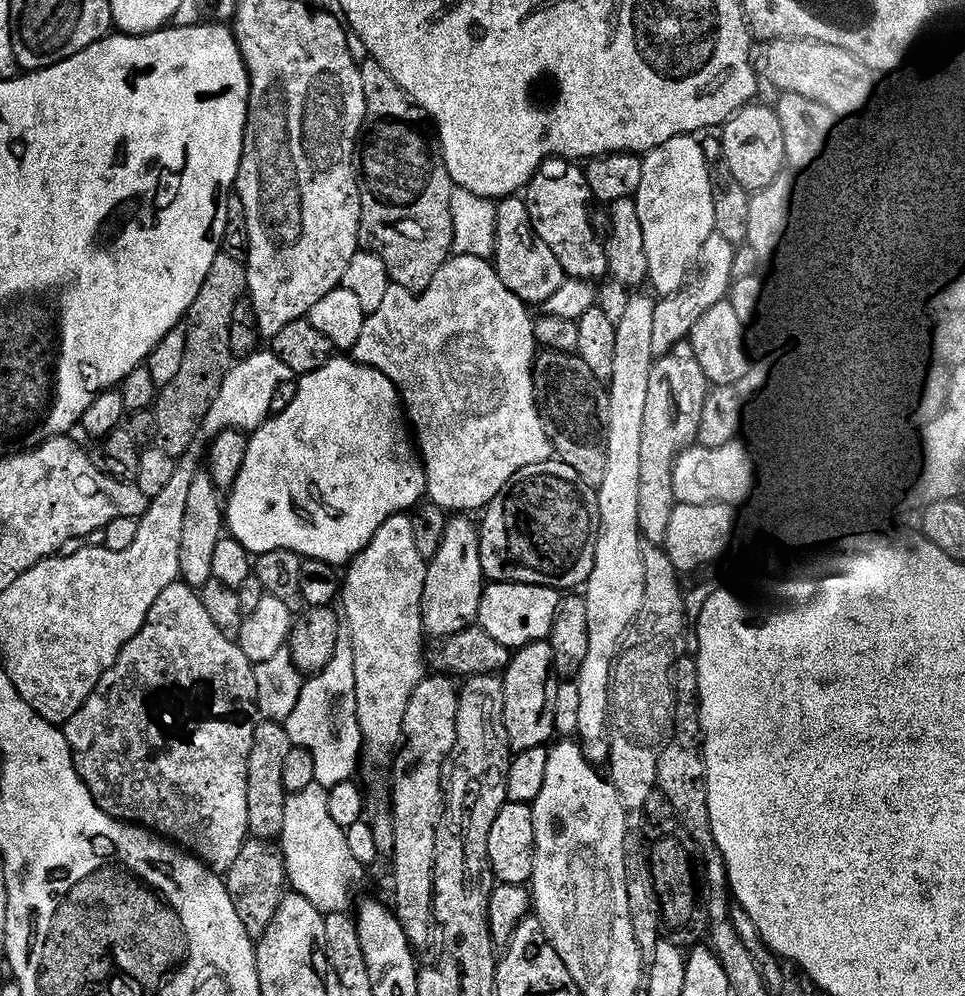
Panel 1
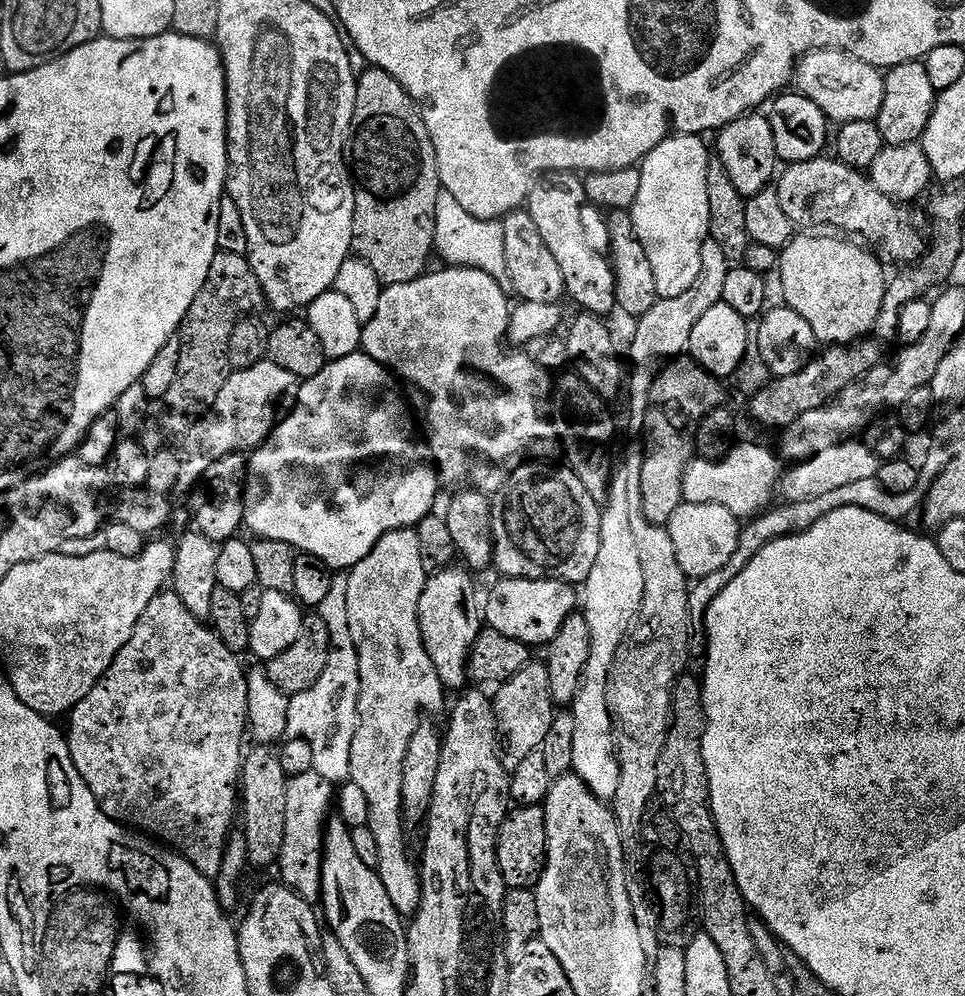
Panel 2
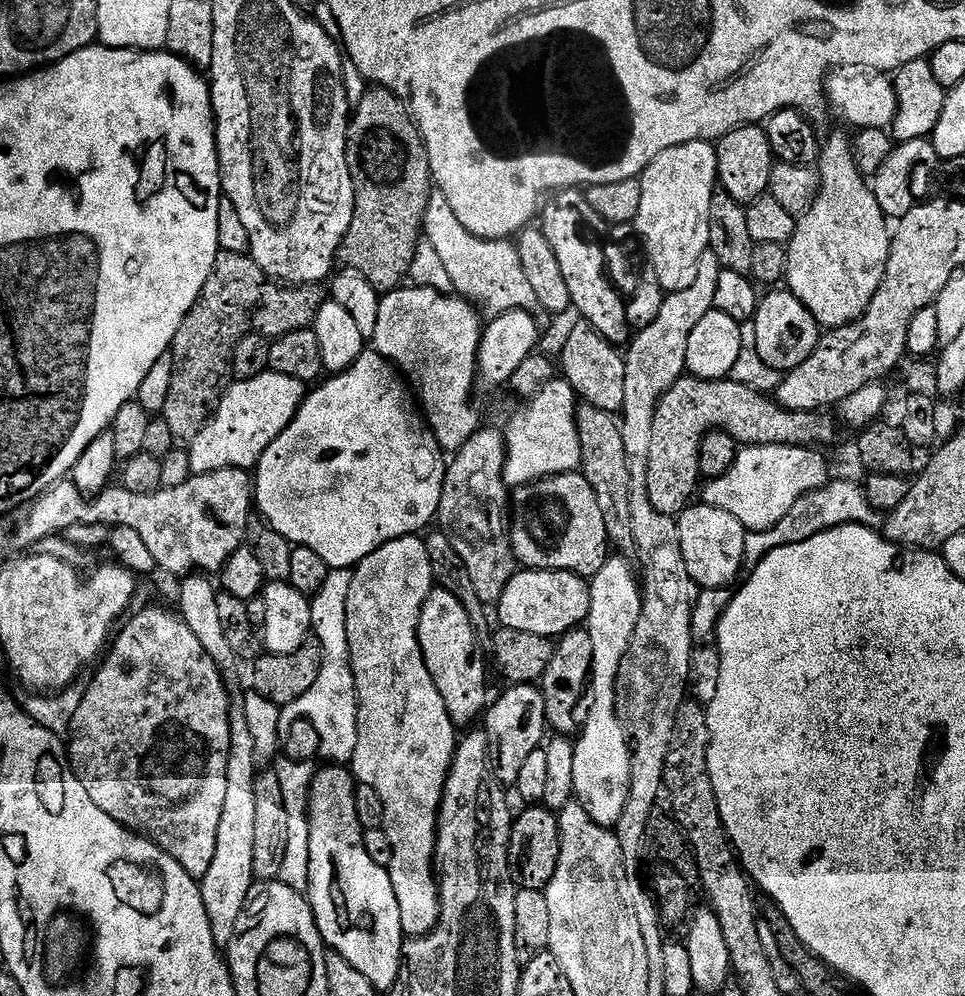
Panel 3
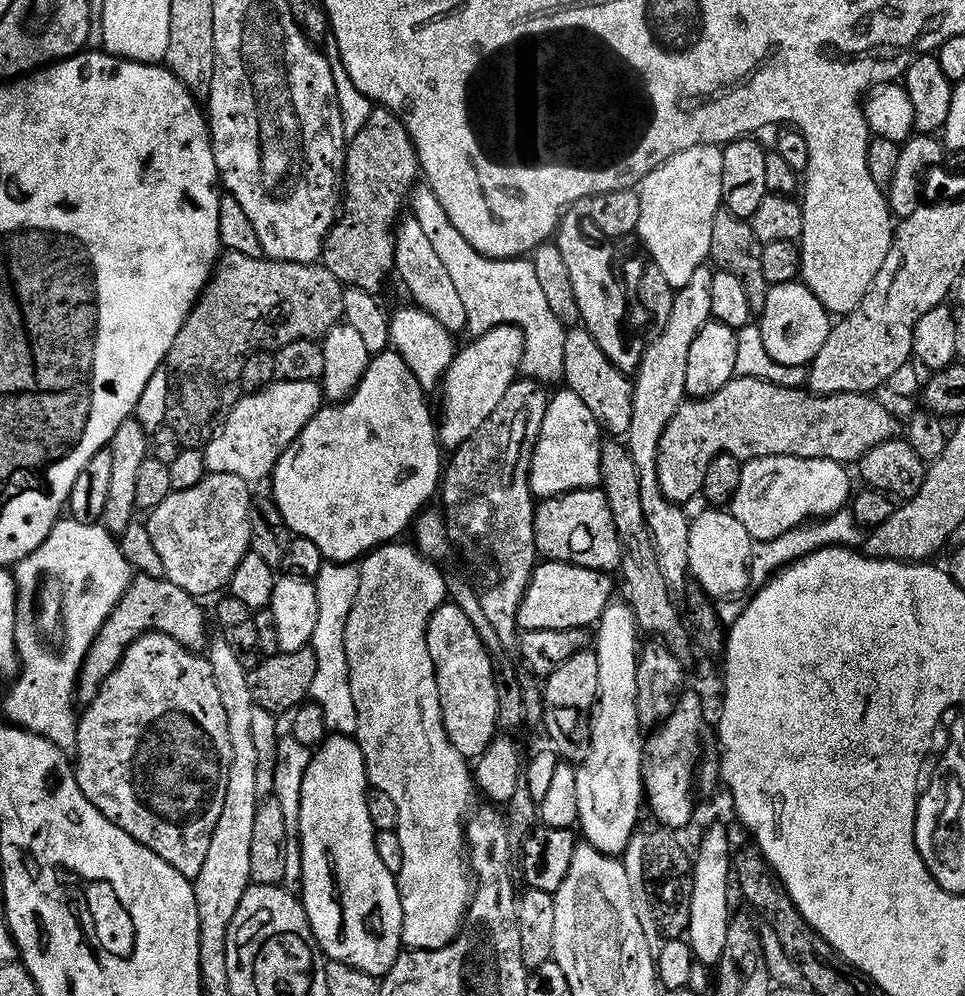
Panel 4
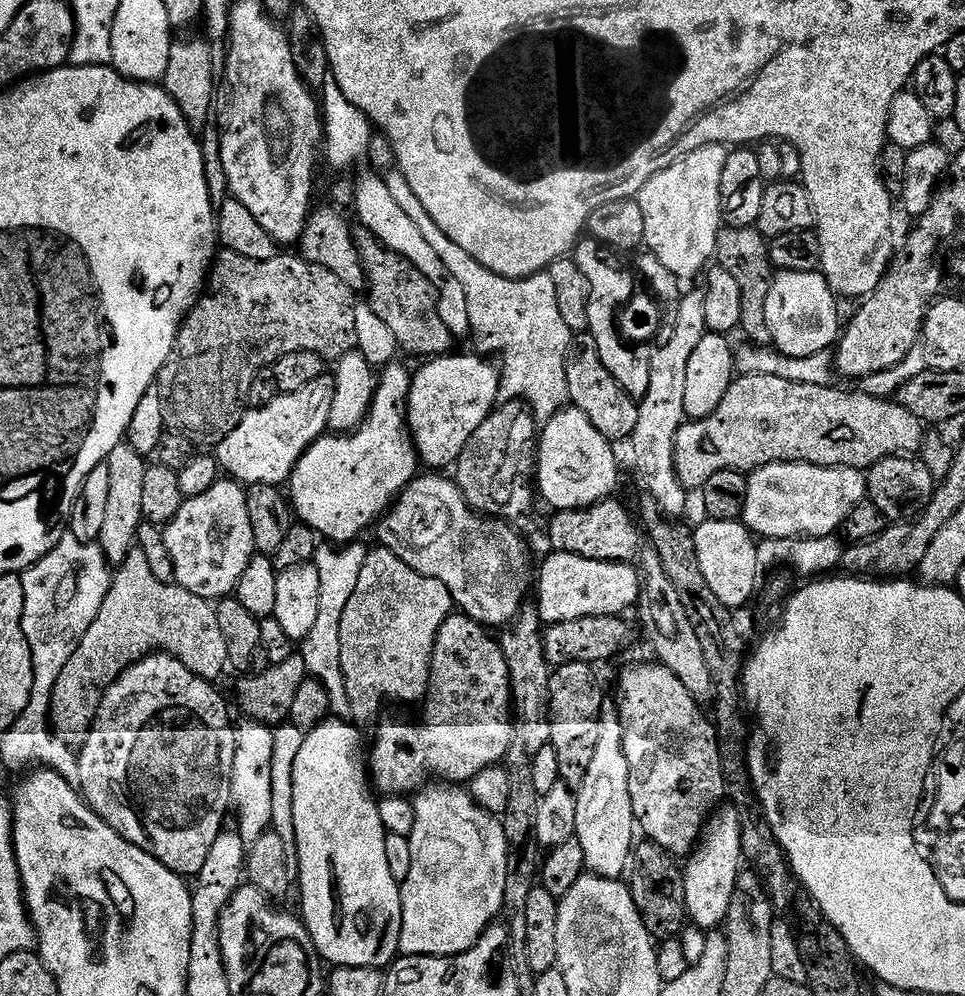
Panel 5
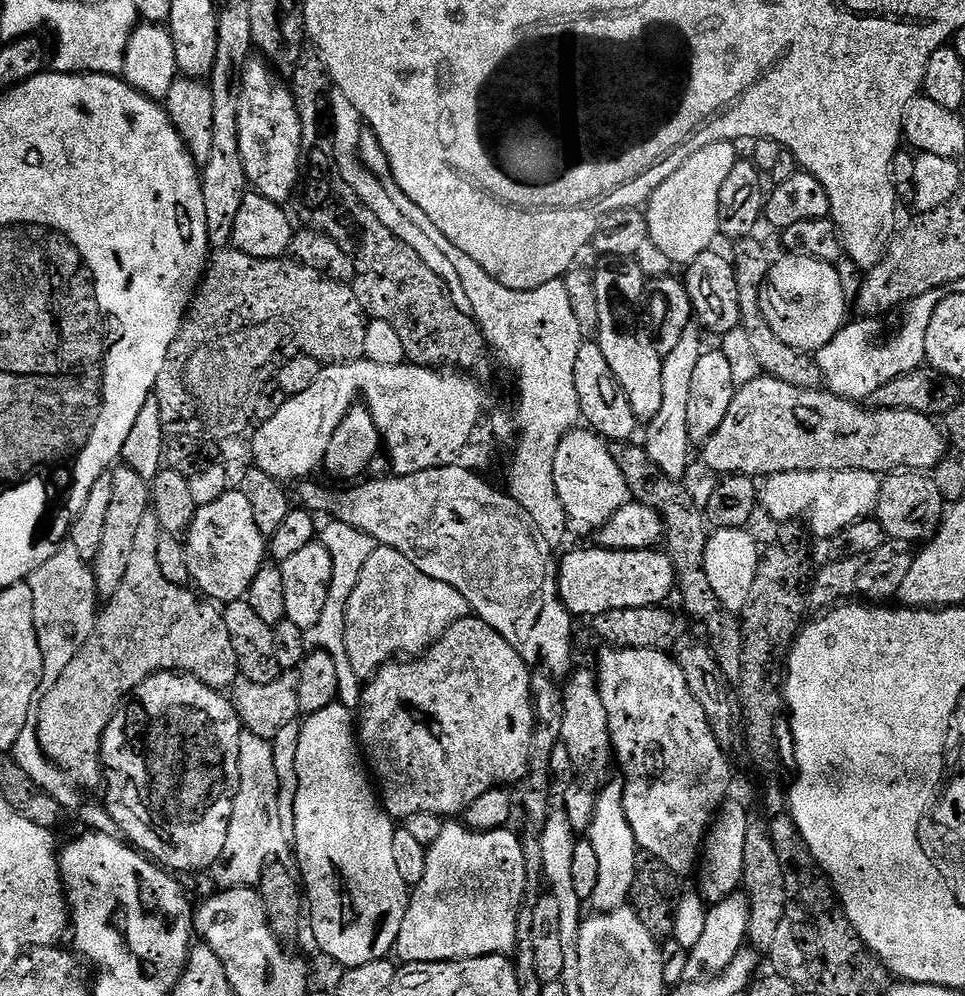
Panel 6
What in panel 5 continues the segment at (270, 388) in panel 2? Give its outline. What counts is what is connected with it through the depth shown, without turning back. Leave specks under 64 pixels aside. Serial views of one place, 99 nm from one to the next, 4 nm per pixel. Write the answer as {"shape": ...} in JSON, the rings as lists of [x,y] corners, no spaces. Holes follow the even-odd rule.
{"shape":[[[331,375],[319,376],[310,386],[302,386],[302,390],[285,392],[276,398],[268,406],[253,408],[241,415],[238,426],[222,443],[215,445],[214,455],[223,471],[229,477],[235,478],[245,486],[254,484],[274,484],[284,486],[292,479],[294,466],[302,458],[307,448],[329,431],[328,419],[330,418],[330,406],[334,402],[334,388],[336,381]]]}

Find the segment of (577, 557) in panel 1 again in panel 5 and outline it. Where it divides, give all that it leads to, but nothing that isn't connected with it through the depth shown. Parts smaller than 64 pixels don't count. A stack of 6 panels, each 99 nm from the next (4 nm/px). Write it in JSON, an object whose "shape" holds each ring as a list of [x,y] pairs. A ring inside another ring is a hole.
{"shape":[[[616,498],[600,500],[588,508],[575,508],[569,512],[556,512],[548,528],[548,540],[557,552],[578,554],[587,560],[602,562],[632,562],[642,551],[642,528],[637,517],[632,516]]]}

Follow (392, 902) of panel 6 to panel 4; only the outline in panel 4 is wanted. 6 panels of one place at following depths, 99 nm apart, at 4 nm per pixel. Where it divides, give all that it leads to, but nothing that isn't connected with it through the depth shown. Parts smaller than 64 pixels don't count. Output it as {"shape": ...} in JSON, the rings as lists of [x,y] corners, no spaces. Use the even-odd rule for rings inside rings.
{"shape":[[[329,735],[328,739],[313,751],[312,761],[306,770],[306,778],[302,782],[302,806],[300,807],[300,845],[302,846],[302,874],[304,875],[302,903],[310,918],[310,926],[316,935],[316,941],[320,944],[320,950],[328,960],[337,960],[346,966],[354,966],[371,976],[383,978],[387,976],[402,951],[404,942],[402,938],[402,902],[400,901],[400,891],[396,885],[397,873],[386,870],[382,858],[378,858],[377,831],[370,818],[370,806],[368,805],[369,791],[368,771],[358,741],[350,736]]]}

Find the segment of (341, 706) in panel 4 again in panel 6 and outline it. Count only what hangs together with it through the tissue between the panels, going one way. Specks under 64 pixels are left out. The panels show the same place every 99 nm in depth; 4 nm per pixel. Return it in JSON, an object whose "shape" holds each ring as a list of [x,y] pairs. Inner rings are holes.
{"shape":[[[333,519],[328,525],[321,527],[318,532],[319,543],[326,546],[332,563],[330,590],[326,598],[326,610],[322,610],[322,618],[314,626],[306,629],[305,645],[317,652],[330,654],[334,658],[334,667],[338,669],[339,703],[353,710],[359,709],[362,682],[354,674],[354,666],[350,666],[350,658],[346,655],[346,634],[340,628],[340,620],[346,614],[346,606],[350,602],[350,594],[354,594],[354,586],[358,586],[358,577],[362,574],[362,566],[366,566],[370,554],[374,554],[377,543],[370,534],[362,534],[362,530],[354,530],[354,526],[346,526],[346,522]]]}

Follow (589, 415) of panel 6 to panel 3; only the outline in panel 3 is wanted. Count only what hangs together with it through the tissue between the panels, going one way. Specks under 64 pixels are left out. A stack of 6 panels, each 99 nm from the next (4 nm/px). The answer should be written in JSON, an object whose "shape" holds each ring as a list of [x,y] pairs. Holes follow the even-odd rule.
{"shape":[[[576,322],[569,330],[568,337],[564,340],[564,349],[560,352],[560,360],[558,356],[558,368],[563,379],[568,381],[568,385],[583,403],[613,414],[623,413],[626,402],[624,356],[621,349],[602,338],[602,334],[598,334],[594,326]]]}

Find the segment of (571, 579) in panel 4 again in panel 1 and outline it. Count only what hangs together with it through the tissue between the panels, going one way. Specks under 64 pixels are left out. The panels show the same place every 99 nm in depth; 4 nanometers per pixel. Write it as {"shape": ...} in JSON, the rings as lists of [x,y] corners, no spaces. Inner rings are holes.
{"shape":[[[489,583],[482,594],[479,627],[494,638],[494,642],[502,642],[509,650],[525,648],[536,640],[547,640],[554,626],[554,614],[558,614],[561,593],[555,588],[538,586],[537,584],[497,584]]]}

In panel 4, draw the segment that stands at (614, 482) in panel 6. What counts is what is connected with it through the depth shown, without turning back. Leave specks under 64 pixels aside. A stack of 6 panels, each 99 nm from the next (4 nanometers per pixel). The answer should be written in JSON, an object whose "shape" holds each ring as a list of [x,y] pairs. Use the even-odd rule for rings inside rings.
{"shape":[[[561,390],[548,402],[542,434],[532,456],[532,469],[528,477],[533,497],[548,500],[564,492],[577,492],[587,488],[600,488],[602,484],[602,429],[590,414],[586,402],[578,394]]]}

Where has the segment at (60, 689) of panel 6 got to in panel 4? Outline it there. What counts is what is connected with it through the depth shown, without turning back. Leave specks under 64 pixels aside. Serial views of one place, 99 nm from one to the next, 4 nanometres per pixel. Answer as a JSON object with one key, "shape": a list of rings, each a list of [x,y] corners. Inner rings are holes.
{"shape":[[[137,575],[118,606],[110,614],[110,618],[96,635],[92,649],[86,654],[86,660],[80,671],[78,683],[78,700],[87,706],[98,698],[100,687],[114,674],[114,670],[122,662],[126,650],[139,636],[148,632],[161,632],[172,636],[174,642],[186,646],[191,652],[203,653],[210,640],[208,620],[200,609],[201,601],[186,590],[171,584],[167,578],[159,580],[149,576]]]}

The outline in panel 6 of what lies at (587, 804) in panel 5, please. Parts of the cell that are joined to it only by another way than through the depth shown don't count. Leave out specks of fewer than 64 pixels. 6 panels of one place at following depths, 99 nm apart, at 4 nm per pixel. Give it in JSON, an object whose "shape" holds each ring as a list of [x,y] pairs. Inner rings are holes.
{"shape":[[[605,783],[596,798],[596,809],[592,826],[586,833],[587,839],[592,841],[594,851],[598,857],[598,886],[594,886],[590,904],[596,912],[606,912],[629,903],[634,886],[638,849],[634,830],[624,813],[624,785],[623,783]]]}

